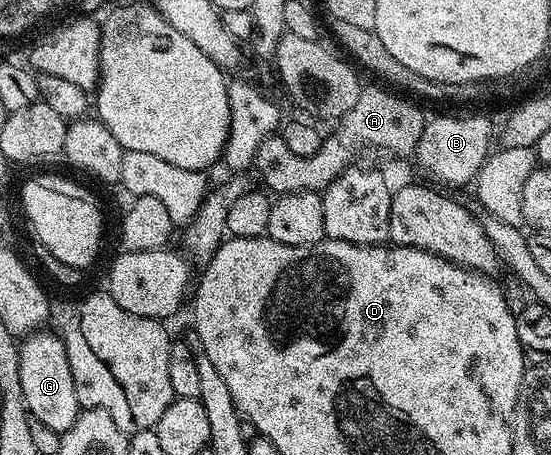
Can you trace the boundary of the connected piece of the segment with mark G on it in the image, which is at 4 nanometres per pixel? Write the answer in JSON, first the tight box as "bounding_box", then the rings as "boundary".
{"bounding_box":[18,333,80,433],"boundary":[[[31,333],[21,340],[18,348],[20,389],[24,393],[24,401],[27,411],[30,412],[30,418],[61,433],[72,429],[72,421],[76,421],[80,408],[63,336],[42,334],[46,333]]]}

